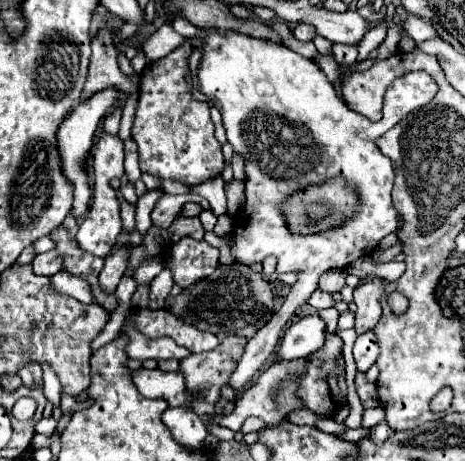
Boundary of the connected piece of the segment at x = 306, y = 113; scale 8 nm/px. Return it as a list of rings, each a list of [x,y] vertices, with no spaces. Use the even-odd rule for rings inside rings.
[[[207,32],[207,42],[203,44],[203,50],[205,50],[205,56],[203,56],[201,66],[199,66],[199,70],[197,70],[197,76],[199,76],[199,90],[201,90],[201,92],[203,92],[203,94],[205,94],[205,96],[207,96],[207,98],[217,106],[217,110],[223,114],[223,126],[225,126],[225,132],[227,132],[227,140],[231,142],[233,150],[235,150],[235,152],[239,152],[239,154],[243,154],[243,156],[245,156],[245,160],[247,160],[247,166],[245,166],[245,176],[247,176],[247,180],[245,180],[245,196],[247,196],[247,200],[245,200],[245,206],[243,206],[243,210],[241,210],[241,216],[243,216],[243,218],[239,218],[239,222],[237,222],[237,226],[235,226],[235,230],[233,230],[233,246],[231,246],[231,254],[233,254],[239,262],[261,262],[265,256],[277,256],[277,260],[279,260],[279,264],[277,264],[279,272],[297,272],[297,282],[295,282],[295,286],[291,288],[289,296],[285,298],[283,306],[281,306],[281,308],[271,316],[271,320],[269,320],[261,330],[257,330],[257,334],[255,334],[253,338],[249,338],[249,342],[247,342],[247,346],[245,346],[245,352],[243,352],[243,356],[241,356],[241,360],[239,360],[239,364],[237,364],[237,370],[235,370],[235,372],[233,372],[233,376],[231,376],[231,384],[229,384],[233,390],[241,390],[249,380],[253,380],[253,376],[263,368],[263,364],[273,356],[273,352],[275,352],[275,348],[277,348],[277,342],[279,342],[279,338],[281,338],[281,330],[285,328],[287,320],[295,314],[295,310],[297,310],[299,306],[307,304],[309,296],[311,296],[311,294],[315,292],[315,288],[317,288],[319,276],[321,276],[323,272],[327,272],[327,270],[343,270],[343,268],[347,268],[351,262],[355,262],[357,258],[363,258],[363,256],[373,254],[373,250],[379,246],[379,240],[381,240],[381,238],[385,238],[387,234],[391,234],[391,232],[395,232],[395,230],[399,228],[397,210],[395,210],[395,208],[393,208],[393,204],[391,204],[391,188],[393,188],[395,172],[393,172],[391,160],[389,160],[387,156],[383,156],[383,154],[381,154],[381,150],[375,146],[375,140],[377,140],[379,136],[383,136],[387,130],[393,128],[399,120],[403,120],[409,112],[413,112],[413,110],[417,110],[417,108],[421,108],[421,106],[425,106],[427,102],[433,100],[433,96],[437,94],[437,86],[435,86],[435,80],[433,80],[431,76],[427,76],[423,70],[403,74],[401,78],[397,78],[397,80],[387,88],[383,98],[383,116],[381,120],[379,120],[379,122],[371,122],[371,120],[363,118],[361,114],[357,114],[357,112],[353,112],[353,110],[345,108],[345,102],[337,96],[337,92],[335,92],[333,84],[325,78],[325,74],[319,70],[319,66],[317,66],[313,60],[307,60],[307,58],[299,56],[297,52],[293,52],[293,50],[289,50],[289,48],[281,46],[281,44],[267,42],[267,40],[259,40],[259,38],[251,38],[251,36],[237,34],[237,32],[231,32],[231,34],[225,34],[225,36],[221,36],[219,32]],[[333,176],[341,176],[341,178],[345,178],[345,180],[349,180],[351,184],[355,184],[355,186],[357,186],[357,192],[359,192],[359,198],[361,198],[361,204],[359,204],[359,212],[357,212],[357,216],[355,216],[355,218],[351,218],[351,224],[345,224],[343,228],[329,230],[329,232],[325,232],[325,234],[313,234],[313,236],[297,236],[297,234],[291,234],[291,232],[287,230],[285,220],[281,218],[281,214],[279,214],[277,206],[279,206],[279,204],[281,204],[289,194],[293,194],[295,190],[305,188],[305,186],[309,186],[309,184],[319,184],[319,182],[323,182],[323,180],[327,180],[327,178],[333,178]]]

